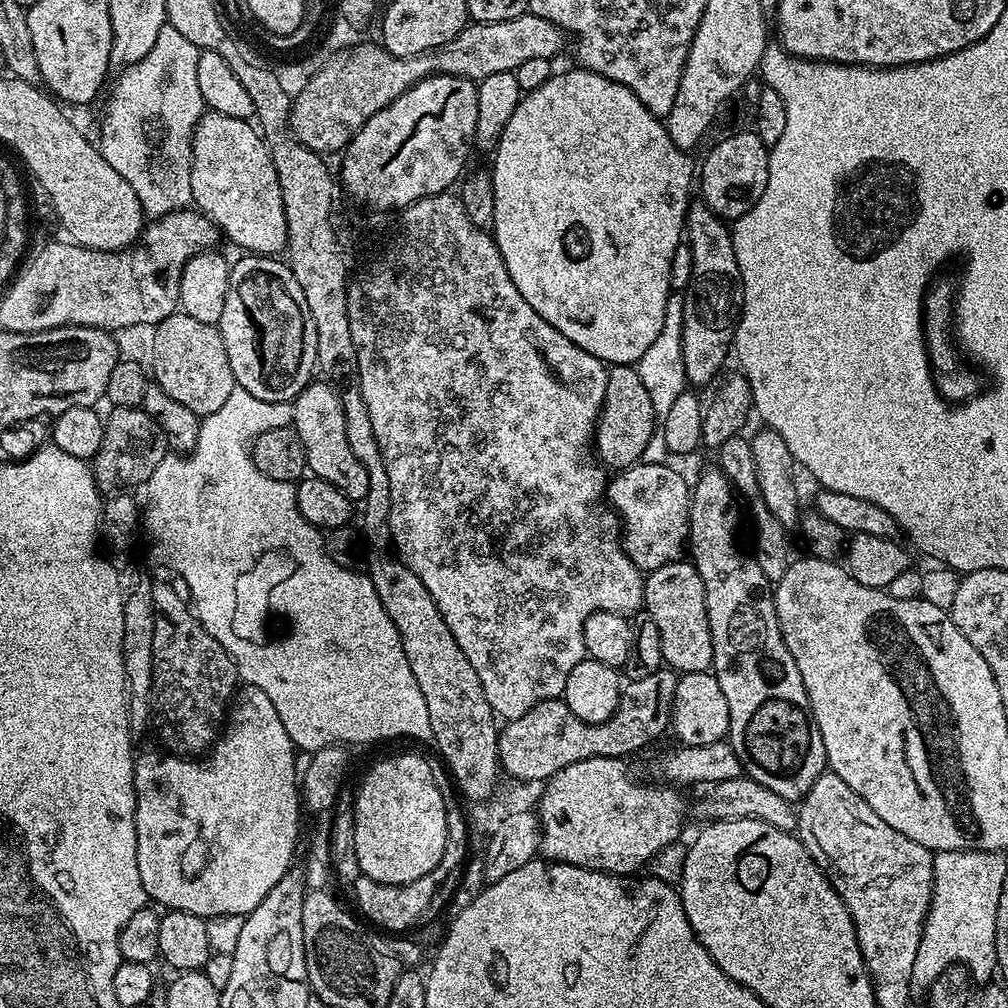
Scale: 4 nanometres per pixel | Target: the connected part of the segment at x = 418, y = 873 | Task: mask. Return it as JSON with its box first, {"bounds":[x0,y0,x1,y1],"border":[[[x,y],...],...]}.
{"bounds":[352,752,446,884],"border":[[[404,752],[401,756],[388,756],[385,760],[380,760],[364,776],[364,781],[360,784],[360,789],[355,789],[354,803],[352,805],[352,849],[356,855],[355,867],[360,867],[359,871],[363,875],[374,878],[374,882],[383,884],[405,884],[414,882],[414,878],[422,878],[422,874],[430,874],[438,862],[442,862],[442,850],[446,850],[446,802],[442,798],[442,790],[438,790],[438,782],[434,782],[433,765],[428,765],[428,760],[424,756],[419,756],[416,752]]]}

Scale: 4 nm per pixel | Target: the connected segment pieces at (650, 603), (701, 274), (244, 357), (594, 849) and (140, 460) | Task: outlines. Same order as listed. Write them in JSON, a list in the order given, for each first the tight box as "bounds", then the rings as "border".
[{"bounds":[644,559,714,674],"border":[[[687,559],[675,560],[673,564],[647,573],[644,582],[644,608],[647,619],[658,626],[664,664],[669,669],[680,674],[711,669],[714,646],[706,614],[706,590],[695,564]]]},{"bounds":[682,202,744,386],"border":[[[692,202],[688,206],[684,226],[686,243],[694,258],[694,270],[682,293],[682,362],[686,366],[689,385],[696,386],[695,384],[708,384],[712,379],[715,381],[721,375],[720,367],[723,366],[724,359],[730,356],[730,349],[736,338],[740,305],[744,303],[744,288],[740,285],[738,258],[734,258],[729,225],[714,215],[707,204]]]},{"bounds":[218,254,316,404],"border":[[[255,254],[241,257],[237,264],[229,267],[226,306],[222,306],[218,325],[222,343],[226,346],[226,358],[230,358],[230,370],[234,370],[239,387],[250,390],[250,394],[262,398],[262,402],[287,404],[295,401],[296,395],[310,383],[316,372],[316,335],[310,306],[306,306],[306,298],[283,259]]]},{"bounds":[538,756,684,876],"border":[[[601,756],[598,758],[586,758],[582,762],[574,762],[562,770],[558,770],[558,774],[554,774],[548,779],[543,785],[544,793],[540,796],[540,810],[538,809],[538,819],[540,822],[539,855],[543,859],[558,864],[578,866],[579,868],[594,870],[595,872],[608,872],[612,876],[630,876],[639,873],[647,865],[648,860],[654,858],[654,854],[658,854],[658,850],[675,844],[681,839],[680,831],[684,828],[684,800],[676,793],[679,791],[664,782],[644,785],[642,781],[635,780],[632,777],[632,772],[628,769],[628,763],[629,761],[627,759],[618,756],[614,758],[602,758]]]},{"bounds":[90,407,169,490],"border":[[[141,407],[111,409],[112,413],[104,420],[104,437],[102,446],[96,451],[90,467],[96,478],[97,489],[120,490],[123,484],[143,485],[148,475],[162,462],[164,456],[169,455],[168,439],[156,420],[150,418]]]}]

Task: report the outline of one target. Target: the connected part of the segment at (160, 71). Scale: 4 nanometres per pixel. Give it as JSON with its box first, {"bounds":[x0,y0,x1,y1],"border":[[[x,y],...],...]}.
{"bounds":[98,25,205,218],"border":[[[164,25],[159,31],[155,46],[152,47],[150,54],[142,58],[140,62],[136,62],[134,66],[123,69],[117,76],[119,76],[110,92],[108,104],[104,108],[104,120],[100,128],[102,134],[100,140],[98,139],[98,147],[100,153],[106,158],[106,162],[114,167],[114,170],[122,176],[123,179],[131,187],[135,197],[138,198],[139,204],[142,206],[145,215],[150,218],[157,216],[165,216],[167,213],[176,211],[183,211],[186,207],[191,205],[192,191],[190,190],[190,170],[192,169],[192,136],[196,124],[200,121],[205,112],[204,99],[202,98],[201,90],[198,87],[198,58],[200,57],[200,50],[192,42],[187,41],[182,34],[179,34],[173,27]]]}

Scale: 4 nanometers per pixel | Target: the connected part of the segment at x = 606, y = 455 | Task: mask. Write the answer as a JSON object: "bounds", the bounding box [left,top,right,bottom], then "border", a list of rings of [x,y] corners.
{"bounds":[594,364,658,470],"border":[[[614,364],[608,368],[608,381],[600,418],[596,421],[594,452],[601,465],[612,470],[623,470],[642,461],[642,450],[646,450],[652,436],[658,432],[658,417],[642,378],[638,378],[631,364]]]}

